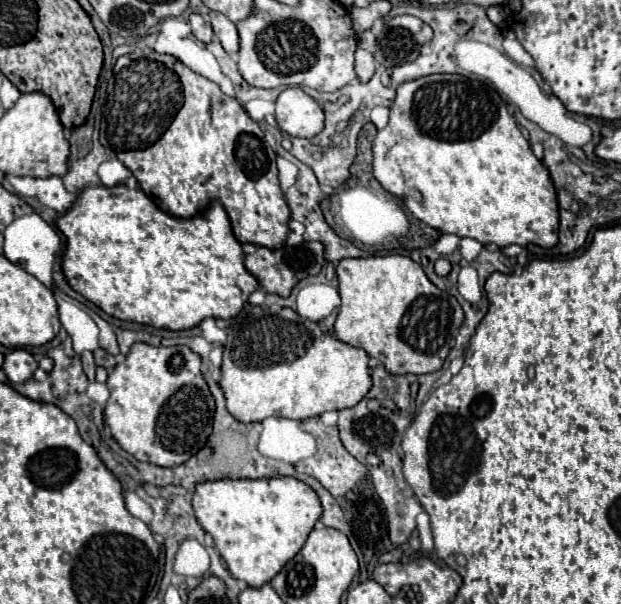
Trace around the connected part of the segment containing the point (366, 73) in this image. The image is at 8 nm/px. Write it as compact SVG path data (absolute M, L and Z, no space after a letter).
M364 48L356 50L356 62L354 62L354 66L356 66L356 74L358 74L358 78L362 82L368 82L372 78L372 74L376 72L376 60L374 60L374 56L368 50L364 50Z

